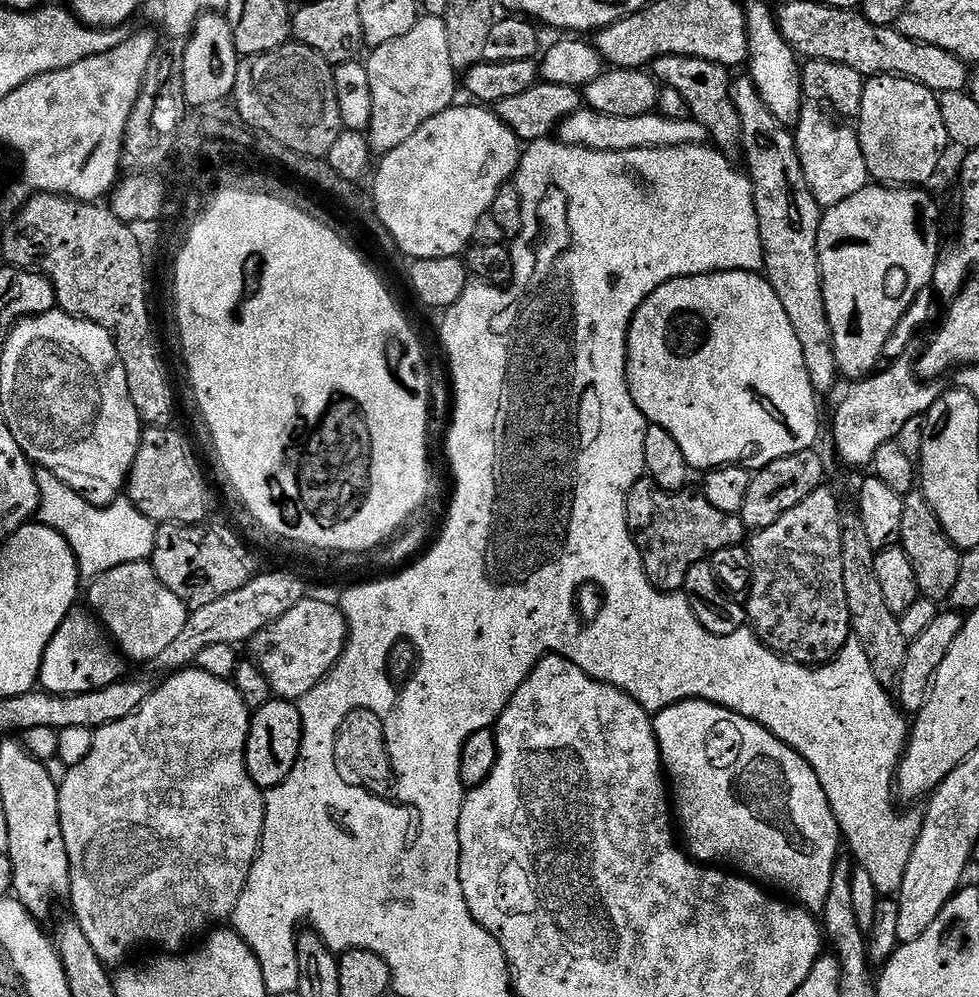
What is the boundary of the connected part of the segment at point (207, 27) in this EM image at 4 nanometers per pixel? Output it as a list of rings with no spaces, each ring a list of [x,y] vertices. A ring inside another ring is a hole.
[[[205,12],[196,19],[196,27],[184,44],[184,60],[180,74],[184,83],[184,103],[192,108],[225,102],[232,96],[238,78],[238,66],[242,57],[234,46],[234,34],[230,30],[227,15]]]

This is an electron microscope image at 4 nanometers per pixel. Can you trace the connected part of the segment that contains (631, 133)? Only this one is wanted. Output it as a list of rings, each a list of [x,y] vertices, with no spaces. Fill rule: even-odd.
[[[581,110],[570,114],[561,122],[558,139],[569,148],[589,148],[599,152],[629,152],[635,148],[681,148],[687,144],[707,145],[710,137],[702,122],[691,118],[679,120],[666,118],[656,112],[647,112],[638,118],[618,118],[610,114],[598,114]]]

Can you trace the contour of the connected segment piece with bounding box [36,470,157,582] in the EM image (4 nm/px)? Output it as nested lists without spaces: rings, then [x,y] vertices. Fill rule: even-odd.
[[[40,470],[36,473],[36,485],[40,491],[39,523],[50,526],[70,542],[70,550],[74,550],[76,561],[80,567],[80,579],[84,582],[97,580],[102,574],[114,570],[123,564],[133,564],[139,560],[151,561],[154,550],[154,538],[157,525],[129,504],[127,499],[120,498],[115,502],[109,502],[103,506],[92,503],[87,495],[75,492],[68,484],[63,484],[61,477],[51,470]]]

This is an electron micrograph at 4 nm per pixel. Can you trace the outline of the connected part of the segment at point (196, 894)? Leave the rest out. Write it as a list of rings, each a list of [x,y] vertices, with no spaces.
[[[189,666],[179,672],[171,673],[167,677],[168,680],[161,688],[153,687],[149,691],[148,696],[140,703],[140,707],[134,710],[134,714],[130,714],[126,718],[122,718],[118,722],[110,722],[103,724],[101,728],[95,729],[92,733],[92,745],[90,746],[90,754],[86,754],[86,758],[82,758],[82,762],[78,762],[78,766],[74,766],[68,770],[66,778],[60,783],[60,817],[62,818],[62,838],[66,838],[66,854],[70,854],[70,905],[72,904],[71,915],[82,926],[82,934],[86,934],[86,938],[90,942],[90,946],[94,946],[94,950],[98,953],[98,958],[102,958],[102,962],[109,966],[120,966],[125,963],[124,955],[131,948],[136,948],[139,944],[157,944],[163,951],[168,954],[176,954],[185,947],[183,946],[187,940],[192,940],[195,936],[203,937],[209,930],[215,929],[217,926],[229,919],[232,911],[238,906],[238,898],[242,894],[242,890],[247,886],[250,878],[250,870],[256,867],[256,856],[260,853],[260,839],[264,833],[264,797],[265,793],[256,785],[254,778],[250,778],[248,767],[246,766],[246,746],[248,745],[248,726],[250,723],[250,709],[242,702],[242,696],[238,694],[238,690],[233,686],[231,680],[223,680],[222,678],[214,678],[214,674],[206,674],[200,668]]]

